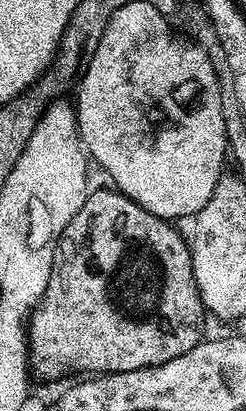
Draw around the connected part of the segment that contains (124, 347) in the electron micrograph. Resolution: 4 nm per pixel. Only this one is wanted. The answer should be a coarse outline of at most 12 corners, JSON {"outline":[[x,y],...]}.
{"outline":[[115,188],[66,224],[31,369],[150,368],[202,340],[189,243]]}

